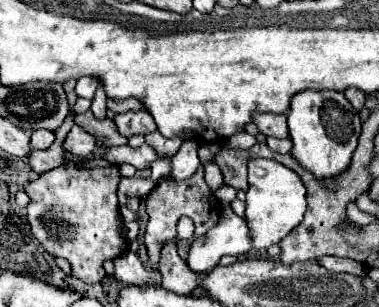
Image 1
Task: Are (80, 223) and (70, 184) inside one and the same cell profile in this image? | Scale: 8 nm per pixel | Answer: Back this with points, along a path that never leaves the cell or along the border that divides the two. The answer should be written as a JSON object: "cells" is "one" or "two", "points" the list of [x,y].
{"cells":"one","points":[[80,202]]}

